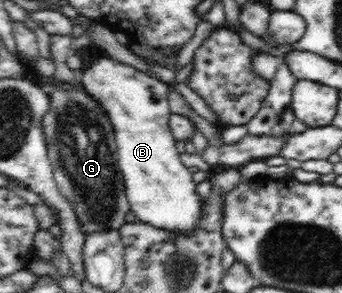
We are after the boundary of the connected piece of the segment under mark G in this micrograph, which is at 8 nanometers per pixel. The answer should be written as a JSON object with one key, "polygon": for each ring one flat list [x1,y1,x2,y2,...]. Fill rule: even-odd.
{"polygon":[[56,81,44,88,52,97,52,103,42,119,42,128,56,186,64,198,74,205,86,234,119,230,126,223,126,214,131,208,125,197,124,177,117,161,113,125,102,106,82,87,64,92,52,88,54,84]]}

